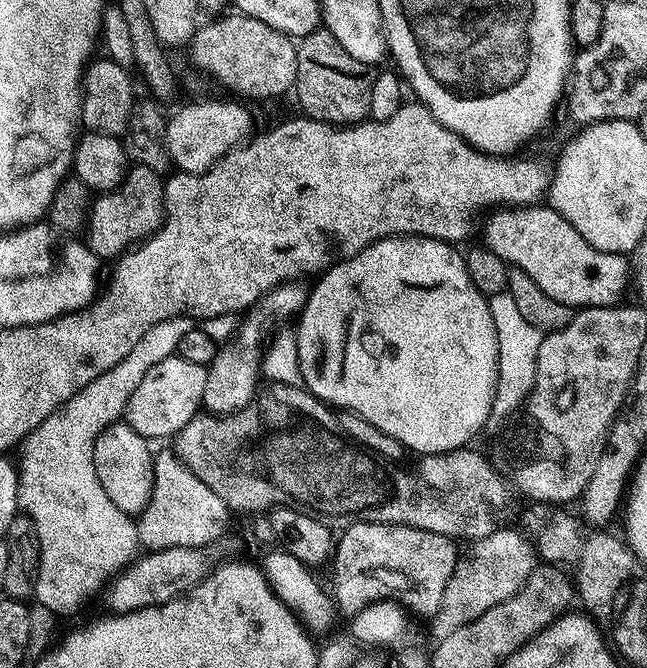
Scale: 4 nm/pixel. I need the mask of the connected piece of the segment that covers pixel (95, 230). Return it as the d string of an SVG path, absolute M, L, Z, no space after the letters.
M136 166L114 190L99 193L91 201L86 221L86 243L101 261L111 261L151 236L163 224L164 217L164 180L161 173Z

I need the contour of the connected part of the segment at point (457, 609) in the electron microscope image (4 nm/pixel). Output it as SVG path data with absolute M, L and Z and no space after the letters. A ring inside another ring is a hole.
M497 527L486 538L477 541L475 548L477 549L469 558L461 559L461 566L452 573L452 580L443 592L443 600L435 609L433 636L435 639L448 637L460 626L479 619L486 610L509 600L537 569L535 566L536 562L538 563L538 555L535 543L514 530ZM464 567L470 568L472 574Z

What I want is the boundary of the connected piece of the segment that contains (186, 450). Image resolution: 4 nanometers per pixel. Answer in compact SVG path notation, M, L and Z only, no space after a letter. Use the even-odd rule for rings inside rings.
M250 406L236 412L233 416L218 417L211 414L197 414L174 437L174 451L182 463L194 472L208 486L222 498L229 510L236 512L252 512L256 508L256 498L262 494L262 484L248 476L246 472L234 470L234 452L244 444L248 436L252 436L258 428L258 410Z

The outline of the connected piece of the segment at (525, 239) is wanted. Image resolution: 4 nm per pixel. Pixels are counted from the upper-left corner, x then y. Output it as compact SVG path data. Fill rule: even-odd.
M526 206L521 210L505 212L508 213L498 217L488 230L487 251L502 258L505 265L521 268L532 283L540 287L542 294L554 298L554 302L570 306L573 310L614 308L623 301L620 299L623 298L624 291L630 288L630 260L627 255L603 252L590 246L590 242L586 242L586 238L582 238L582 234L578 234L578 230L570 226L570 222L566 222L564 215L551 206Z

